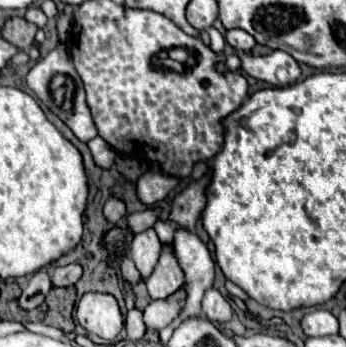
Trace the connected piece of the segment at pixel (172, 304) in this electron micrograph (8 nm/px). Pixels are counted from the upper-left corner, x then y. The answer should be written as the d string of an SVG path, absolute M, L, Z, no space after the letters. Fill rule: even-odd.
M183 285L165 299L151 299L143 311L143 321L147 331L161 331L165 325L173 323L185 305L185 297L187 289Z

